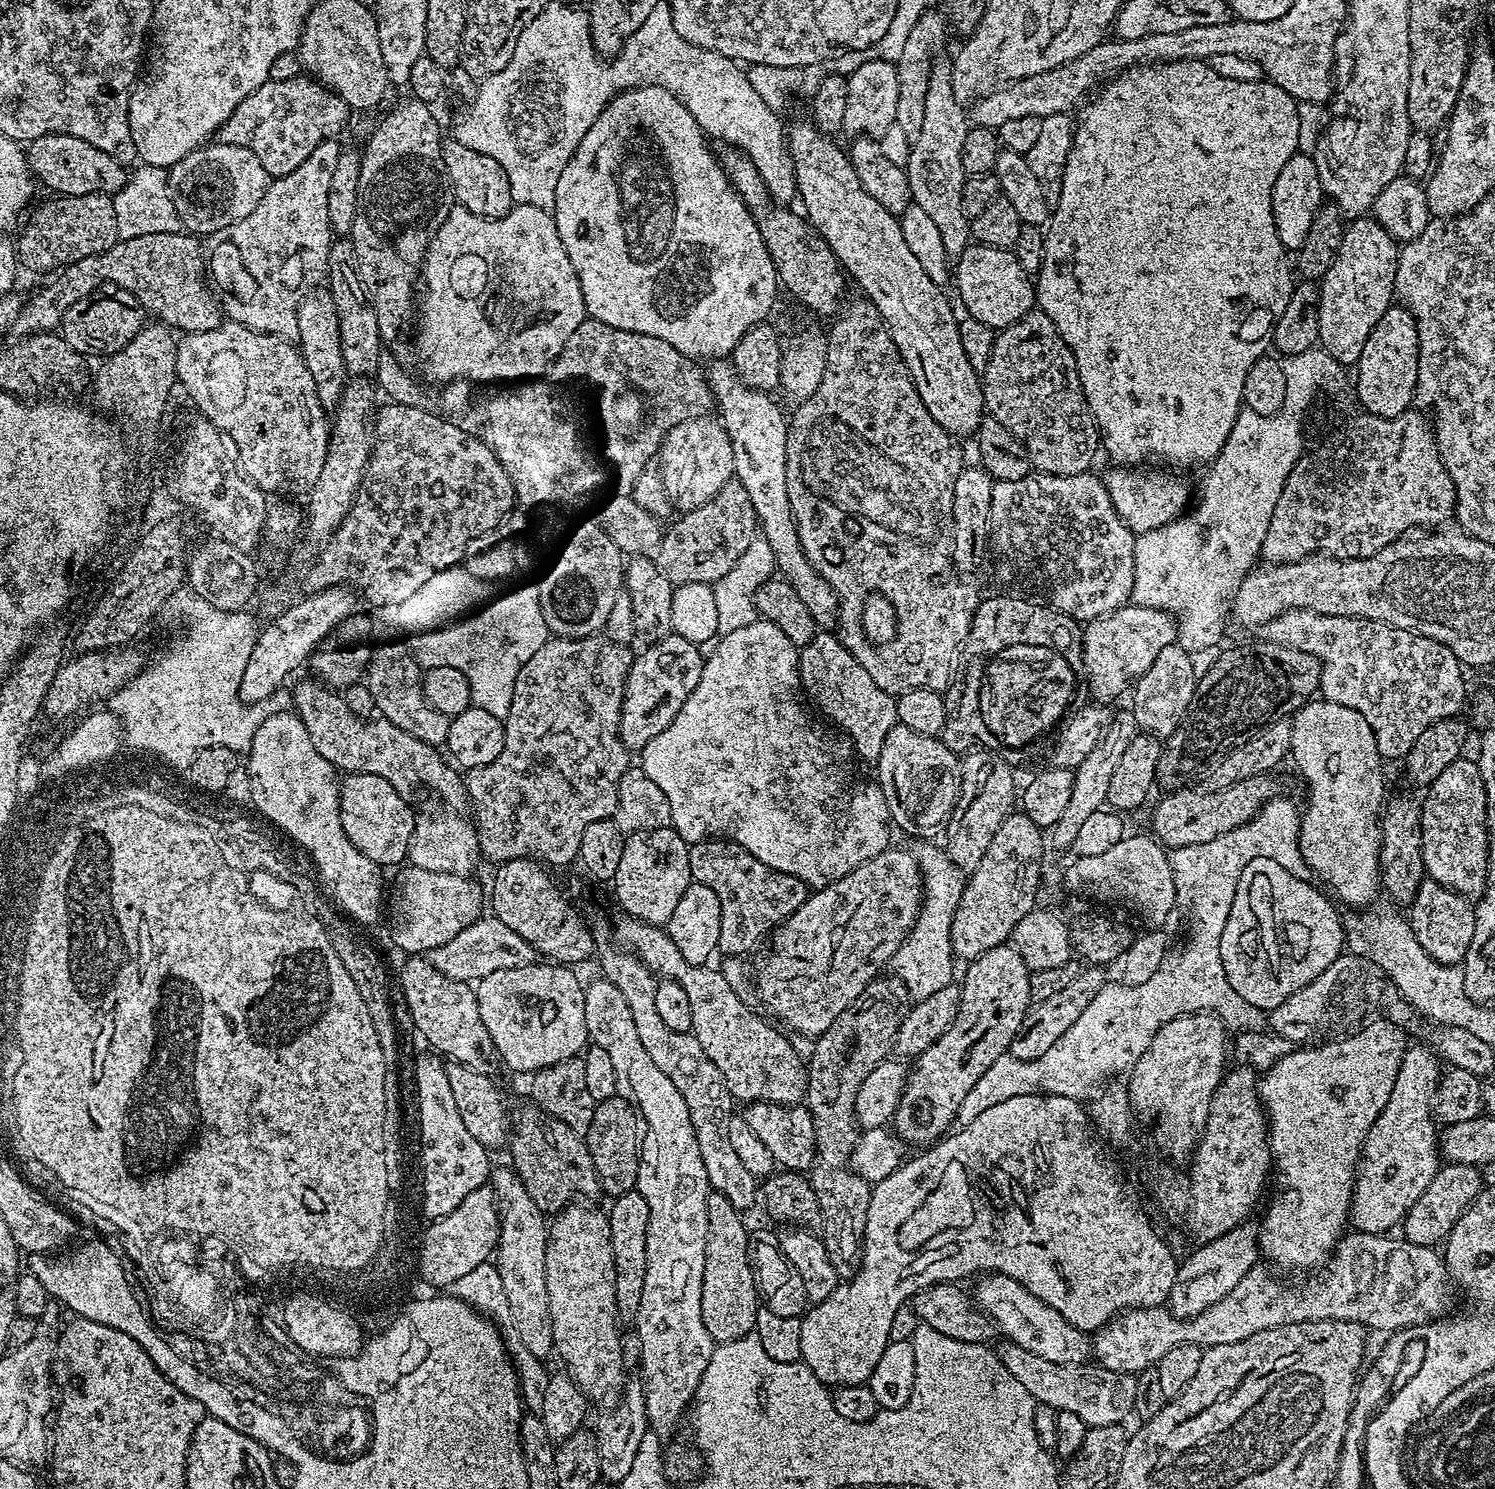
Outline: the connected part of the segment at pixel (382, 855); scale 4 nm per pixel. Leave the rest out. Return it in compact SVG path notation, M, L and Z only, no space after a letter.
M349 772L339 781L340 785L340 817L342 830L346 830L346 838L350 838L353 846L375 864L387 866L405 863L410 834L416 825L417 813L407 804L405 793L394 790L386 778L378 778L378 774L362 774Z

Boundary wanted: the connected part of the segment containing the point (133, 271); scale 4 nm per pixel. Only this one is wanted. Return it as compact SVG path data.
M179 230L172 233L158 233L158 234L142 234L141 237L130 238L129 240L119 239L116 241L116 245L110 250L106 250L102 254L94 254L93 256L87 256L81 260L75 260L73 264L67 265L59 274L56 276L48 285L45 286L41 292L36 292L31 297L30 295L25 299L22 310L18 314L15 321L12 323L10 329L11 335L16 338L23 338L25 336L33 336L39 332L51 332L59 329L60 319L62 314L68 312L68 309L77 304L82 298L93 295L97 290L103 289L105 286L111 286L113 289L121 288L126 290L130 294L134 294L134 298L138 298L138 302L144 307L145 313L157 316L157 321L163 322L165 325L171 326L173 329L180 328L181 333L185 332L201 332L202 330L214 330L214 326L218 326L222 322L222 309L220 306L219 299L214 295L213 289L210 287L209 281L206 279L206 252L200 244L195 235L189 234L187 231Z

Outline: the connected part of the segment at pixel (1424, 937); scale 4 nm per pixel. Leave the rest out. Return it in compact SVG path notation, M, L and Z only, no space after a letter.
M1424 878L1407 908L1406 919L1414 930L1418 946L1422 946L1434 962L1459 965L1474 936L1473 905L1459 892L1451 892L1446 886Z

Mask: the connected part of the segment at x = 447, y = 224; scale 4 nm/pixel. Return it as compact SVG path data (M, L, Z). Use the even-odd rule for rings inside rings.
M517 204L502 218L491 220L452 206L448 217L434 229L422 261L422 295L414 337L424 376L436 386L452 380L523 382L540 376L585 318L582 286L578 286L578 274L570 266L570 254L558 238L556 217L549 209Z

